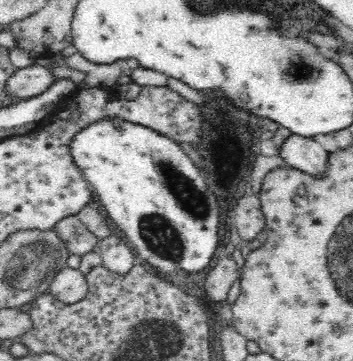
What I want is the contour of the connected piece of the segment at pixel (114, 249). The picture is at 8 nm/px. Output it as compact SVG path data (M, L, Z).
M115 235L100 239L100 256L103 265L118 274L127 273L135 264L138 264L140 260L138 255L131 248L126 246L126 241Z

